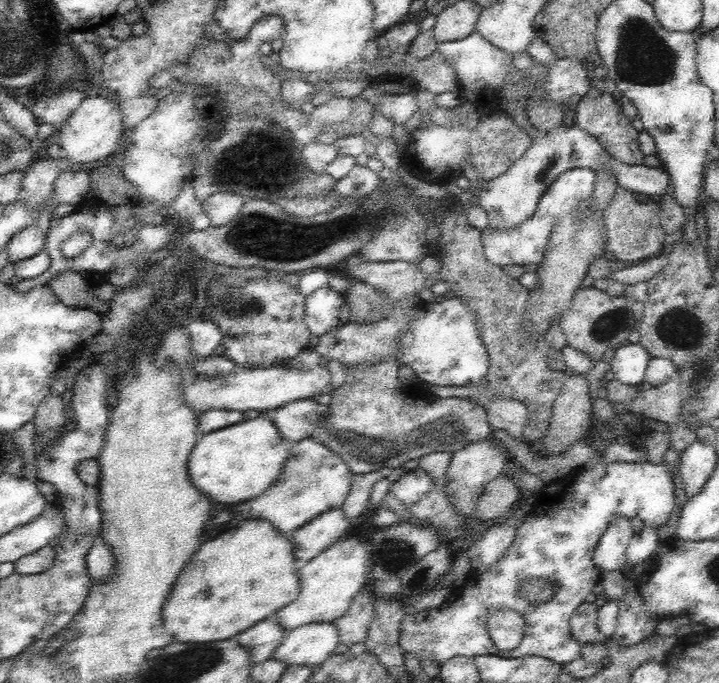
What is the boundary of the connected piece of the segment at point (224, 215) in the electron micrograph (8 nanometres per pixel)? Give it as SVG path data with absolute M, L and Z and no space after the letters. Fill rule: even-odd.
M216 192L201 203L211 226L225 226L240 212L246 200L232 192Z

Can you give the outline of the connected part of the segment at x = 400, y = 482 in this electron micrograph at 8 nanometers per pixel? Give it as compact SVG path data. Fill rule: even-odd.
M418 466L404 472L397 481L390 483L389 490L408 509L414 502L425 498L426 492L430 492L432 486L432 477Z

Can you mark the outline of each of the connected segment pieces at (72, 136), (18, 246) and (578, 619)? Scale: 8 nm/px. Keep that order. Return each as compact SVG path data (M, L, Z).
M87 96L68 116L68 120L60 126L59 131L61 154L70 159L72 163L86 164L86 162L105 160L110 154L116 152L118 140L125 133L126 128L117 104L101 96Z
M36 224L24 228L17 233L9 242L8 249L9 262L16 264L22 260L32 258L44 249L46 244L46 228L38 227Z
M583 602L569 620L572 636L582 645L584 643L607 641L597 623L599 608L594 603Z

